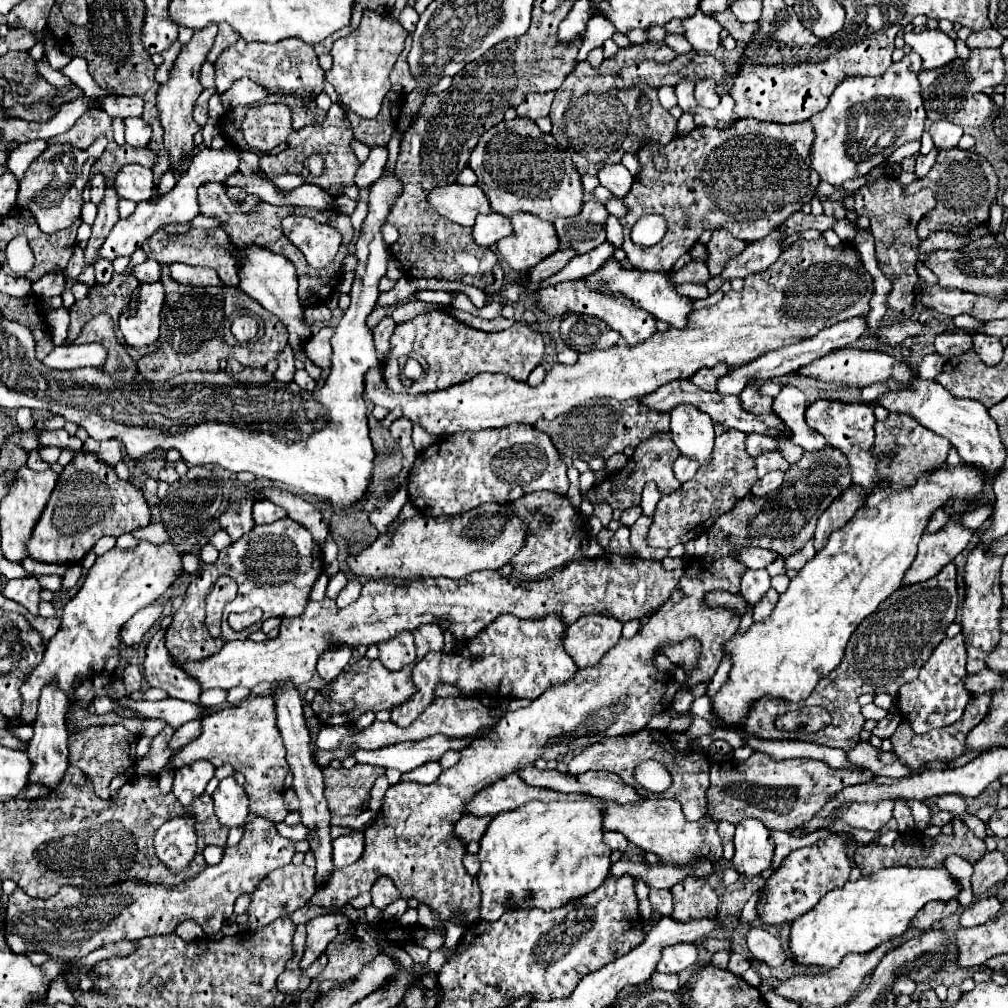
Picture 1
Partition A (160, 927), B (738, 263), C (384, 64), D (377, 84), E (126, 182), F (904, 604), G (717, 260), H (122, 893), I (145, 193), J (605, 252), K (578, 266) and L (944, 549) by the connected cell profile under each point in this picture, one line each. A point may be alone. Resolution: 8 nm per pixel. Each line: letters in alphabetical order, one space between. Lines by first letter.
A H
B
C D
E I
F
G
J K
L

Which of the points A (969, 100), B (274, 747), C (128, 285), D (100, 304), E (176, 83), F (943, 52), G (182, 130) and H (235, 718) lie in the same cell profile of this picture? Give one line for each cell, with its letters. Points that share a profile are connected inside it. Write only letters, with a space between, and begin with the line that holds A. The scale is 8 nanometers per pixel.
A
B H
C D
E G
F

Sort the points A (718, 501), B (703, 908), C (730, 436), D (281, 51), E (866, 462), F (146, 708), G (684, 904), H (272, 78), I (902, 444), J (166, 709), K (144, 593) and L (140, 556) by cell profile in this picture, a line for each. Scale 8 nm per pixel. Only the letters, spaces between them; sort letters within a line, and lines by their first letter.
A C
B G
D H
E
F J
I
K L

